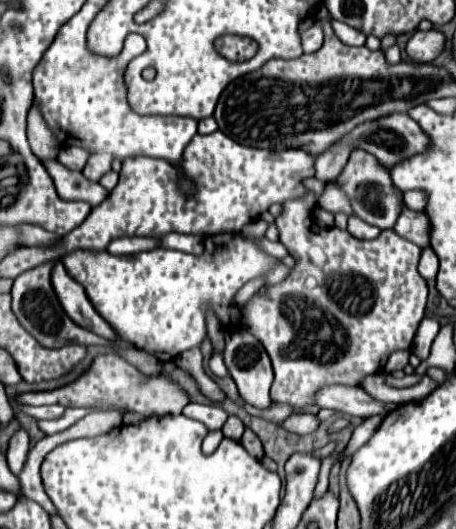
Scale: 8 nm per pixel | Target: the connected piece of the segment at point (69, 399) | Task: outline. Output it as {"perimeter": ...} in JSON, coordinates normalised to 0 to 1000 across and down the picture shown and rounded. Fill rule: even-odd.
{"perimeter":[[[237,667],[208,677],[200,696],[160,726],[143,733],[125,733],[112,741],[64,741],[42,749],[42,756],[59,767],[99,767],[99,764],[134,764],[143,771],[169,767],[252,767],[257,775],[292,775],[314,786],[357,786],[357,783],[397,783],[414,749],[397,737],[390,722],[318,722],[305,726],[305,711],[283,711],[283,688],[252,667]]]}

